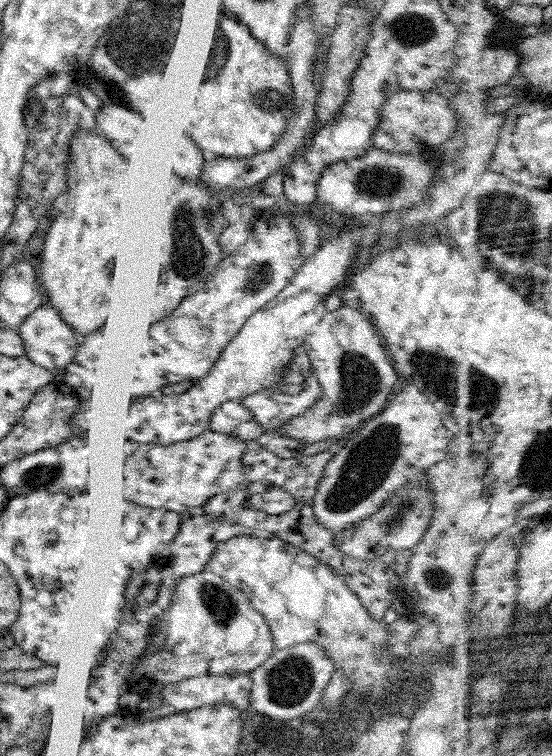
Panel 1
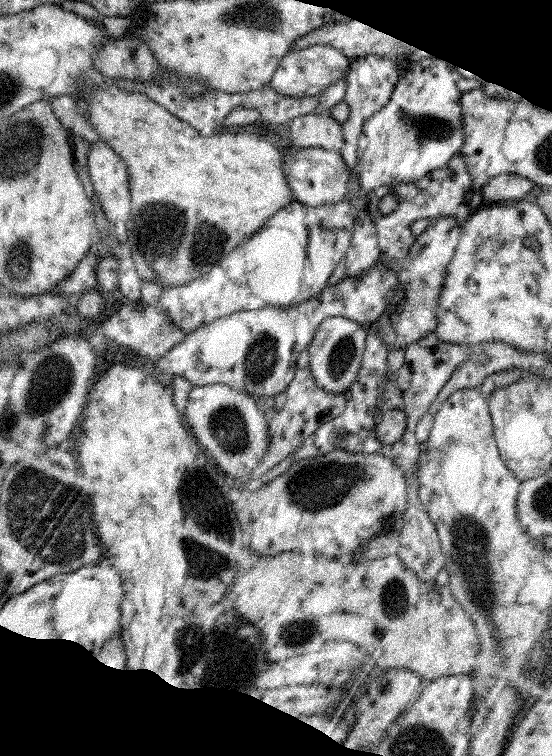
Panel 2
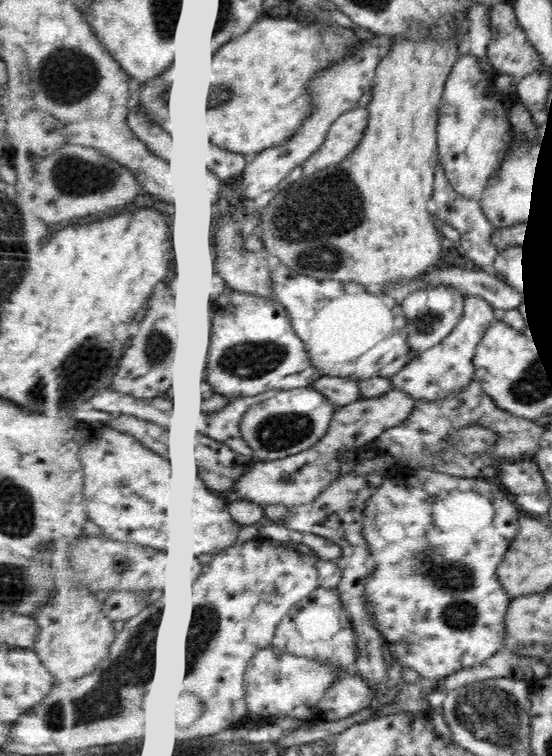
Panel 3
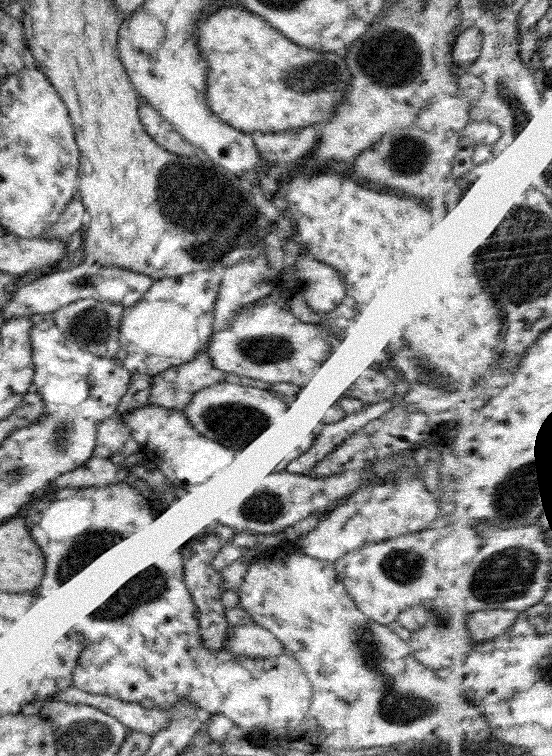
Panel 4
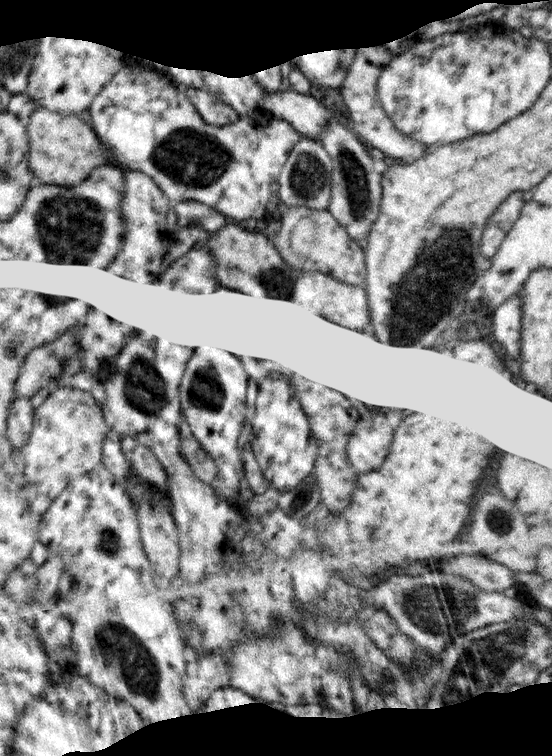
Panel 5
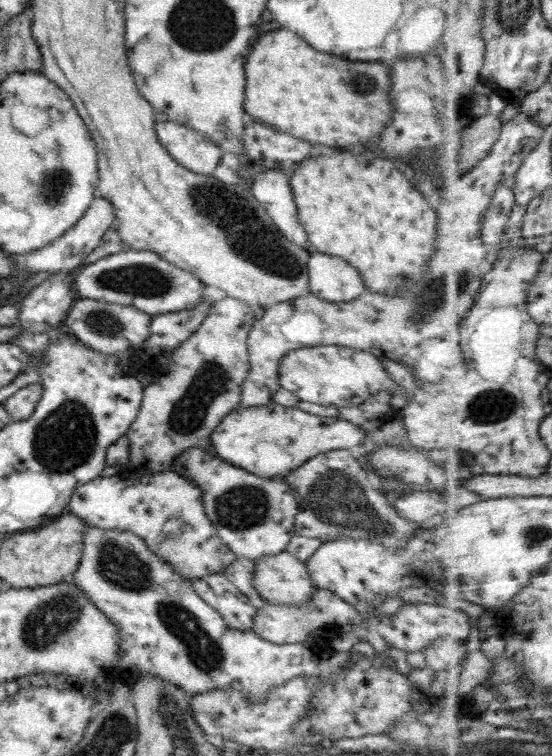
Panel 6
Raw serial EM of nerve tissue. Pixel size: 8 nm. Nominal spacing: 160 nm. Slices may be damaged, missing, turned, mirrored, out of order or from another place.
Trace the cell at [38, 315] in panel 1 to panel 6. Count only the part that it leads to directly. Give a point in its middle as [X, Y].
[110, 328]

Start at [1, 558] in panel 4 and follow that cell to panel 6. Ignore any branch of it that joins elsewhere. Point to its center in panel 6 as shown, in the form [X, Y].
[41, 557]

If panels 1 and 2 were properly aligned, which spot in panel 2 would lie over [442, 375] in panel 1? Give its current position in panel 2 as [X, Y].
[207, 516]

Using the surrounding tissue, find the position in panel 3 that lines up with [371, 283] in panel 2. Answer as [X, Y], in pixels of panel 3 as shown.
[374, 417]

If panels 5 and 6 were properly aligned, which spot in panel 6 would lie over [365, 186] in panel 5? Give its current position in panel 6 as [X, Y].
[120, 273]

